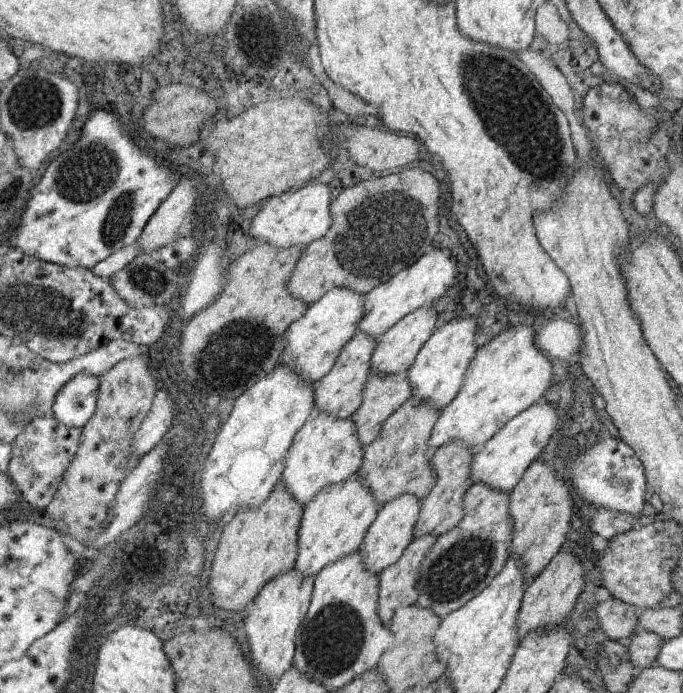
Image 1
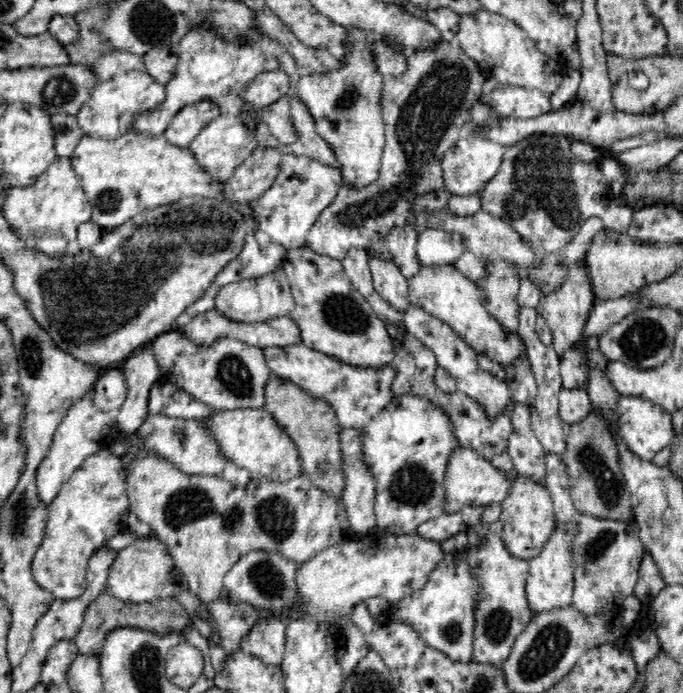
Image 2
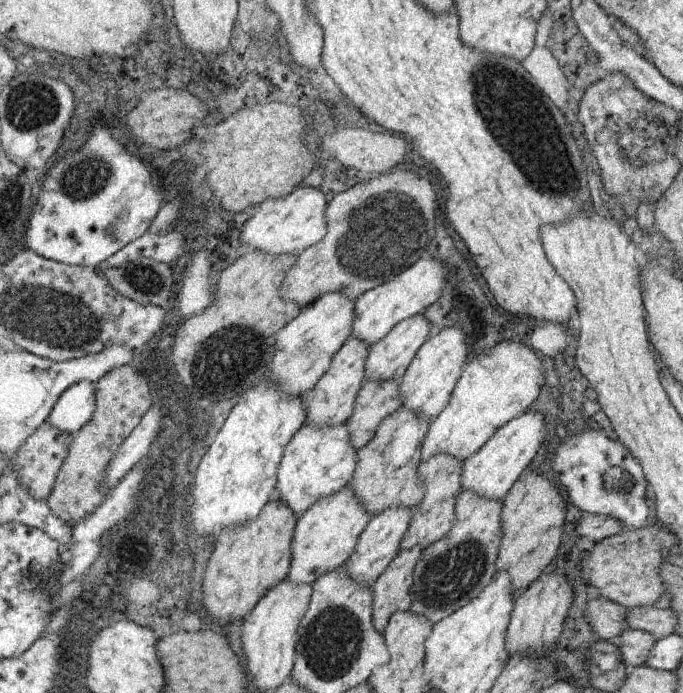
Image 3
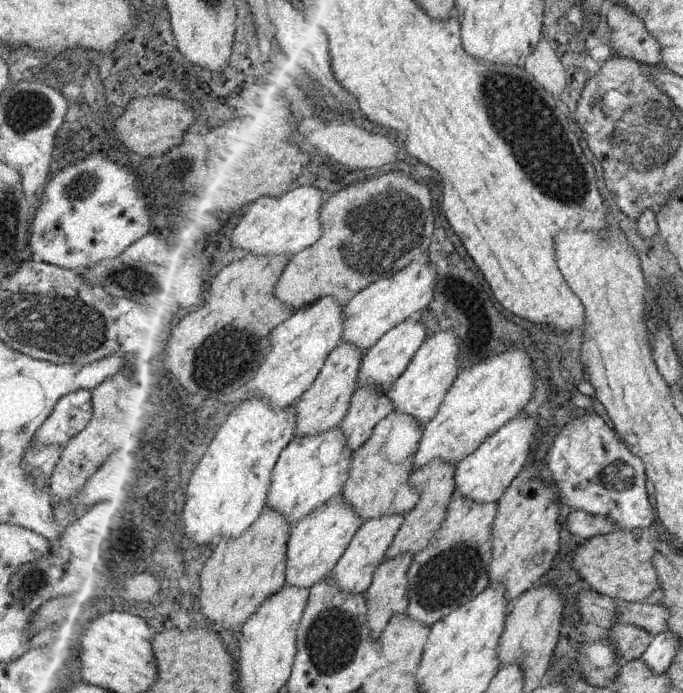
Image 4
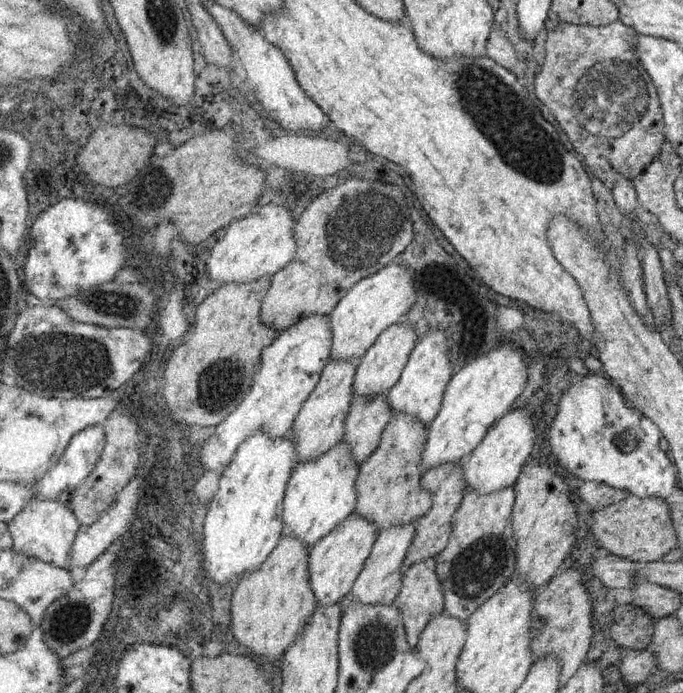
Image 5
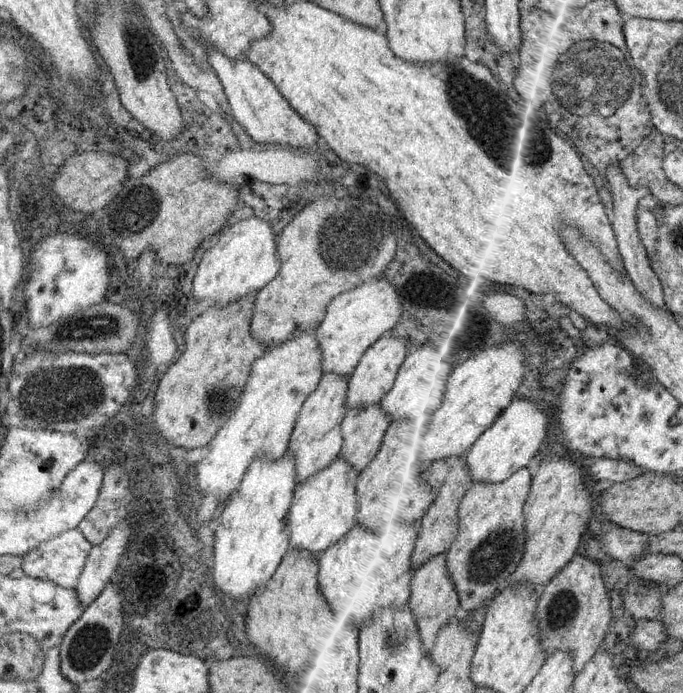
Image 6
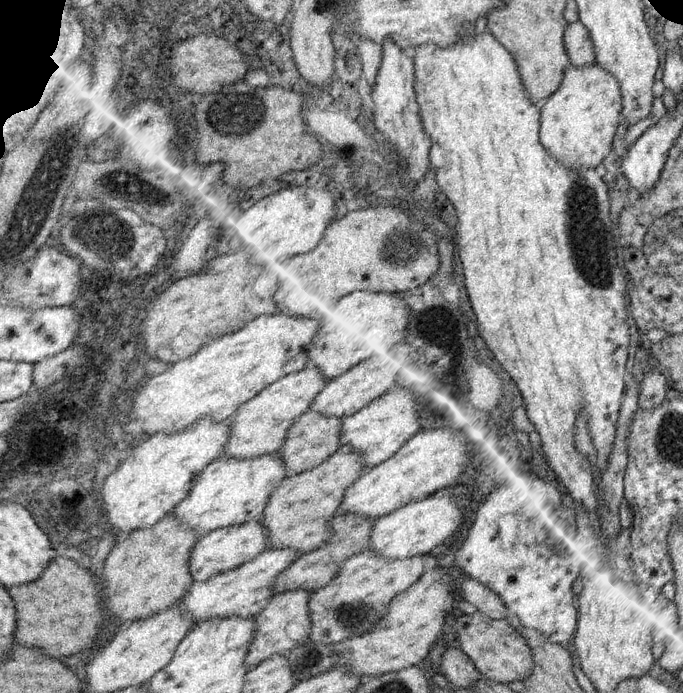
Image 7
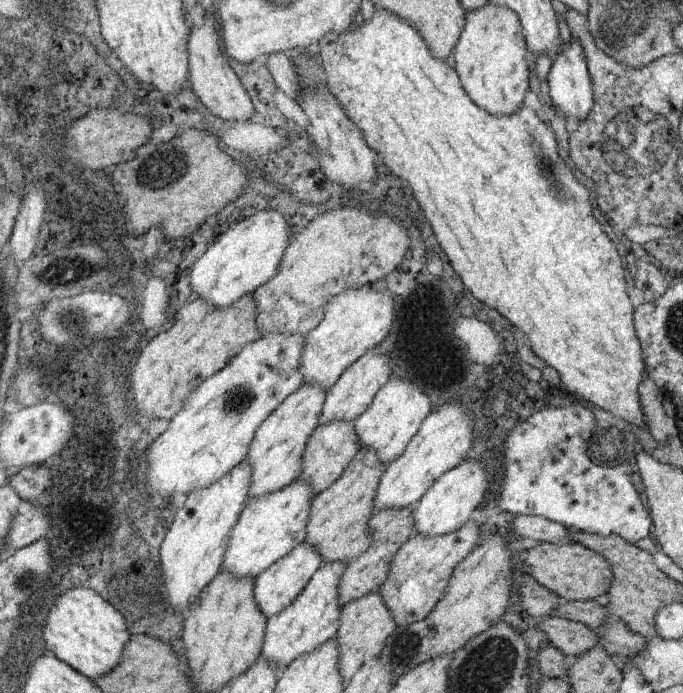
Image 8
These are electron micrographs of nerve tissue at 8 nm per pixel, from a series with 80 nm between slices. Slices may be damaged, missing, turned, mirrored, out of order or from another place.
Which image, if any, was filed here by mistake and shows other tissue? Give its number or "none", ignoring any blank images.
2

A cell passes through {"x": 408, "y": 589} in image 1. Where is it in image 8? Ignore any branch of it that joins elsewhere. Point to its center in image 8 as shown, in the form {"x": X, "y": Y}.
{"x": 367, "y": 623}

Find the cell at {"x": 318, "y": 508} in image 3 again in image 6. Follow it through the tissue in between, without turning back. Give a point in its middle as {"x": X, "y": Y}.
{"x": 343, "y": 570}

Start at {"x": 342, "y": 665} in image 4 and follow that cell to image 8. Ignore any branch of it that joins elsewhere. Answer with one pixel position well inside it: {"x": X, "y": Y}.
{"x": 311, "y": 690}

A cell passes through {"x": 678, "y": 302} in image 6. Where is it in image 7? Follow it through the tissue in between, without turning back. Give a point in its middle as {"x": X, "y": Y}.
{"x": 672, "y": 453}

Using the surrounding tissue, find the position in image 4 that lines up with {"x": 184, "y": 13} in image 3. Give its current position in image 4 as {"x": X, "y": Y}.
{"x": 182, "y": 17}

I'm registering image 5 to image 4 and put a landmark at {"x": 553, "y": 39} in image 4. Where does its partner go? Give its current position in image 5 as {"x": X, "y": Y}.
{"x": 504, "y": 16}

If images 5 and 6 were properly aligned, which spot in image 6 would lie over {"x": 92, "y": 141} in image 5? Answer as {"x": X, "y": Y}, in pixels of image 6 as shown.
{"x": 77, "y": 163}

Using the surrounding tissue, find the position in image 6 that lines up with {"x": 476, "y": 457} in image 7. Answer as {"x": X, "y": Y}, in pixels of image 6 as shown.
{"x": 515, "y": 367}

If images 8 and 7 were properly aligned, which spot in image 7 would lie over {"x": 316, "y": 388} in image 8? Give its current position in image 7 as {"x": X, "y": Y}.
{"x": 308, "y": 379}

